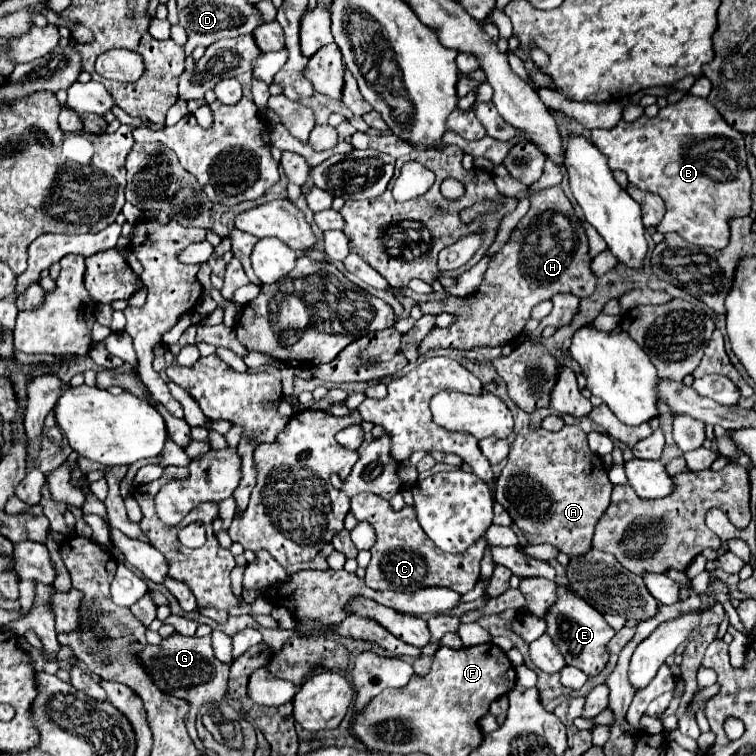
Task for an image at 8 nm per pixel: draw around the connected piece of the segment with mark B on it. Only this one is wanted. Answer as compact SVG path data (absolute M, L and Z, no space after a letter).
M685 95L679 103L661 109L655 119L643 115L635 123L619 121L613 129L595 129L591 135L595 147L607 155L611 171L625 171L635 187L655 193L665 201L667 213L657 227L659 233L675 231L697 247L723 249L729 243L729 221L735 217L747 217L751 213L751 177L747 169L743 133L735 131L727 121L723 121L707 99Z

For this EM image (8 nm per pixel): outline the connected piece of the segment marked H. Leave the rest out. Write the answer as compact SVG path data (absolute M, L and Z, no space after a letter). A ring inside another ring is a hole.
M563 195L561 201L535 201L537 209L527 211L519 221L505 247L489 261L481 285L467 297L445 297L441 301L421 303L427 313L451 313L455 323L447 329L431 329L419 345L419 355L431 349L473 349L473 347L503 347L523 333L531 309L551 299L555 293L571 291L577 297L589 297L595 291L597 277L591 273L589 243L583 223L579 223L571 201ZM563 213L565 217L545 217Z

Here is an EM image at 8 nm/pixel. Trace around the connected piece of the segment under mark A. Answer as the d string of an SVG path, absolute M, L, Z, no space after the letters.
M565 425L557 433L539 429L529 435L517 435L511 443L507 465L503 467L495 489L495 501L499 501L509 511L513 523L521 529L521 533L531 545L549 543L561 553L577 557L585 555L591 549L593 529L601 519L603 509L607 509L607 505L611 503L613 483L607 477L603 459L589 449L587 435L575 425Z

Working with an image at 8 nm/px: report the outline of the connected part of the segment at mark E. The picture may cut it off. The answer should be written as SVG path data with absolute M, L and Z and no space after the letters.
M559 587L557 593L559 593L559 599L545 617L547 635L561 649L567 665L573 665L573 667L581 669L587 677L595 677L605 669L605 665L609 661L607 643L611 641L615 631L607 625L607 621L603 619L603 615L599 611L595 611L589 603L585 603L575 593L567 591L565 587Z

